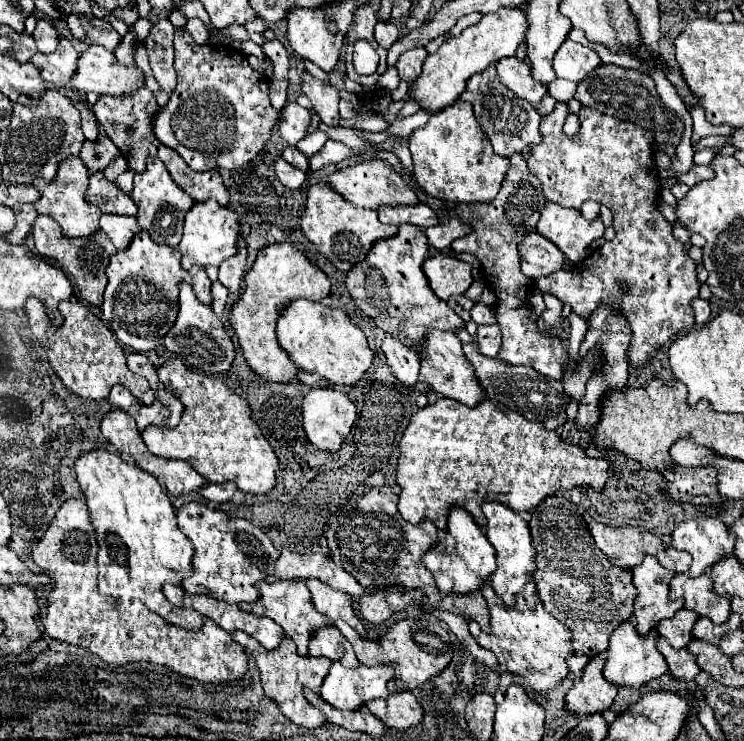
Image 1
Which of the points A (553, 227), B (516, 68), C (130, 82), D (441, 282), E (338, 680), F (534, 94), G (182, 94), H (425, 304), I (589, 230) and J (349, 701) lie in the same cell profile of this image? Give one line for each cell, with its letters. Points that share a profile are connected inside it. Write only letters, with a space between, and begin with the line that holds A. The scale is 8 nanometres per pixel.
A I
B F
C
D
E J
G
H

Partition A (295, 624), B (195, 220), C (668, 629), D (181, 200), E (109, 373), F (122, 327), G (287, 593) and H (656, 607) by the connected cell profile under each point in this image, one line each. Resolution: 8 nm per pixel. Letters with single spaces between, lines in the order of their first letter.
A G
B
C
D
E
F
H

